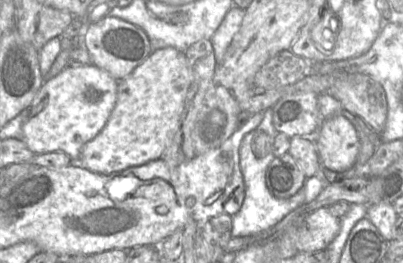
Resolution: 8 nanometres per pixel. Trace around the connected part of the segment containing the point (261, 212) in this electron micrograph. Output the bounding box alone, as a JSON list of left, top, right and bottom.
[232,108,329,237]

